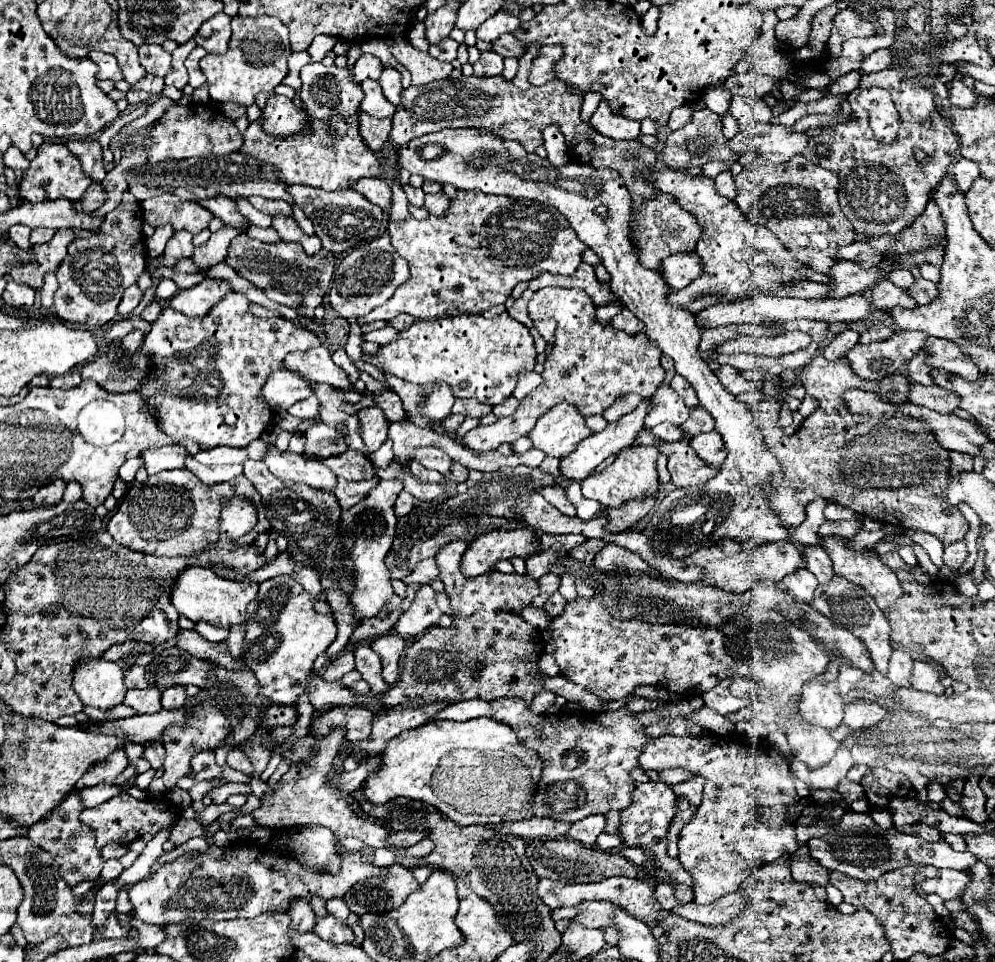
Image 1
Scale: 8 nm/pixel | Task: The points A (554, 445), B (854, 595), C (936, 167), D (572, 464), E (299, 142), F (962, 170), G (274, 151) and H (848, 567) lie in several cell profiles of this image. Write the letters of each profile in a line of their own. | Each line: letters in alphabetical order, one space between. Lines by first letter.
A
B
C
D
E G
F
H

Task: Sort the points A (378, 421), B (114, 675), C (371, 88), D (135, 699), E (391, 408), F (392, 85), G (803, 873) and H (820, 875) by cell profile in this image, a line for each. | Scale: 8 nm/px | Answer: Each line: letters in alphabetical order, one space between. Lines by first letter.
A
B
C
D
E
F
G H

